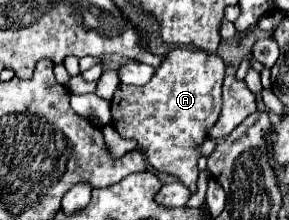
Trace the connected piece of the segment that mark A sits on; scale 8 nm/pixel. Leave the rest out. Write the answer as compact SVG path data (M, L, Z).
M172 49L166 55L160 69L156 69L154 77L146 85L134 87L134 85L122 83L116 89L112 97L112 123L110 125L114 125L120 137L136 139L138 149L146 155L148 163L156 171L166 171L174 175L176 179L180 179L182 183L186 183L190 189L194 189L196 179L198 179L196 163L202 157L198 147L208 137L208 127L212 127L212 123L216 123L216 119L220 117L224 75L226 75L226 65L218 55L198 51L198 49Z

